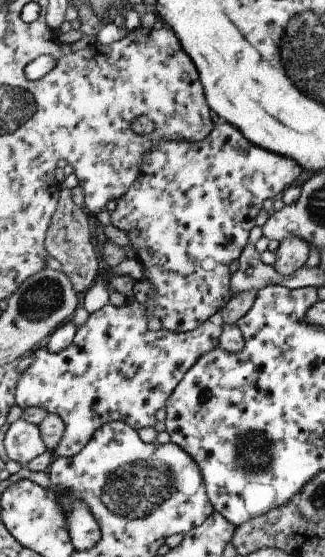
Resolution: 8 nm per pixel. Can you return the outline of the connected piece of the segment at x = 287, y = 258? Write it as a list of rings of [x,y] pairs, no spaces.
[[[289,237],[279,241],[278,247],[275,250],[275,260],[273,268],[280,276],[293,274],[293,271],[304,266],[307,260],[307,252],[309,246],[305,241],[297,237]]]

